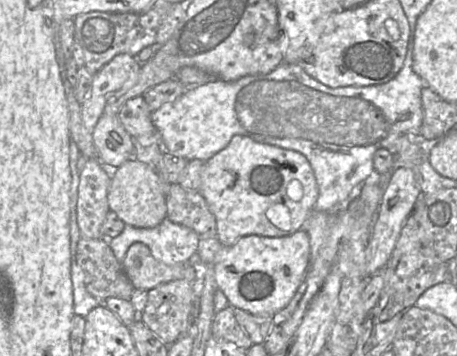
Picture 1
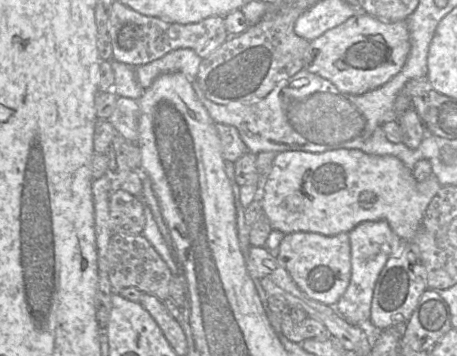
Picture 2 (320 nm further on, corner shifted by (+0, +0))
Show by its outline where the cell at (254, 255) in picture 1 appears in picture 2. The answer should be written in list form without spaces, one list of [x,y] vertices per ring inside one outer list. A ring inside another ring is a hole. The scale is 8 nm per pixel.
[[[311,232],[285,234],[274,252],[297,287],[309,298],[334,306],[347,290],[351,279],[351,246],[348,233],[324,236]]]

